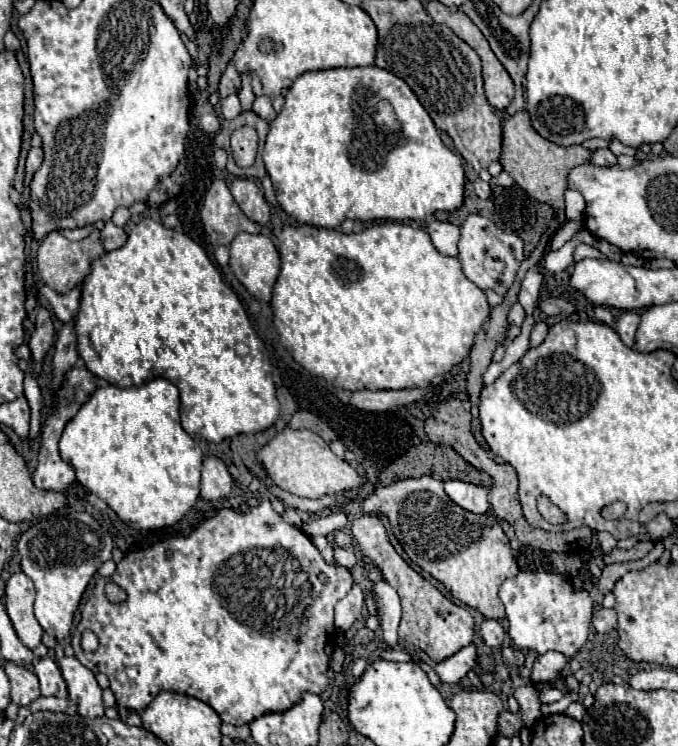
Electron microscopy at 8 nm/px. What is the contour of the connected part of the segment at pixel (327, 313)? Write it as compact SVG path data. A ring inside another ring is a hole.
M385 222L385 224L369 226L369 228L365 228L363 232L351 232L351 234L345 234L345 232L341 232L341 230L327 230L327 228L307 226L307 224L303 224L303 226L283 226L281 232L279 232L279 236L277 236L277 248L279 248L279 254L281 254L281 258L283 258L283 272L279 272L279 284L275 282L275 286L273 286L271 310L273 310L273 324L275 324L277 332L279 332L281 344L289 350L289 354L293 356L293 360L295 360L297 364L301 364L309 374L313 374L313 376L317 376L317 378L323 378L323 380L327 380L329 384L333 384L333 386L337 386L337 388L343 388L343 390L349 390L349 392L357 392L357 390L401 390L401 388L423 388L423 386L429 386L429 384L439 384L439 382L443 382L443 378L447 376L447 372L449 372L455 364L463 362L463 360L469 356L469 350L471 350L471 346L473 346L473 338L475 338L477 330L479 330L481 324L489 318L489 302L487 302L483 290L481 290L479 286L471 284L471 280L467 280L467 276L463 274L461 264L459 264L457 258L449 258L449 256L439 254L439 252L435 250L435 246L431 244L429 234L427 234L425 230L421 230L421 228L411 228L411 226L405 226L405 224L399 224L399 222Z

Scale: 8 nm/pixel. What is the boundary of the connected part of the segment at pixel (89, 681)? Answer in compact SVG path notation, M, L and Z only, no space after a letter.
M62 658L59 668L67 682L69 700L75 702L77 714L87 718L103 716L103 702L101 702L101 688L91 670L87 670L75 658Z

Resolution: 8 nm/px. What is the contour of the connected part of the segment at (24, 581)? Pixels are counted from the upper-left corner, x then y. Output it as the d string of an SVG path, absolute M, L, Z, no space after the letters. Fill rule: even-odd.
M23 572L13 574L7 580L5 588L5 608L19 640L31 650L41 644L43 636L43 628L33 614L33 602L35 602L33 582Z

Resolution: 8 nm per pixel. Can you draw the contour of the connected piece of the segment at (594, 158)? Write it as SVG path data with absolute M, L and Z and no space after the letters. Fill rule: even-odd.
M599 148L599 150L591 152L589 162L597 164L597 166L613 166L613 164L617 164L617 156L609 148Z

